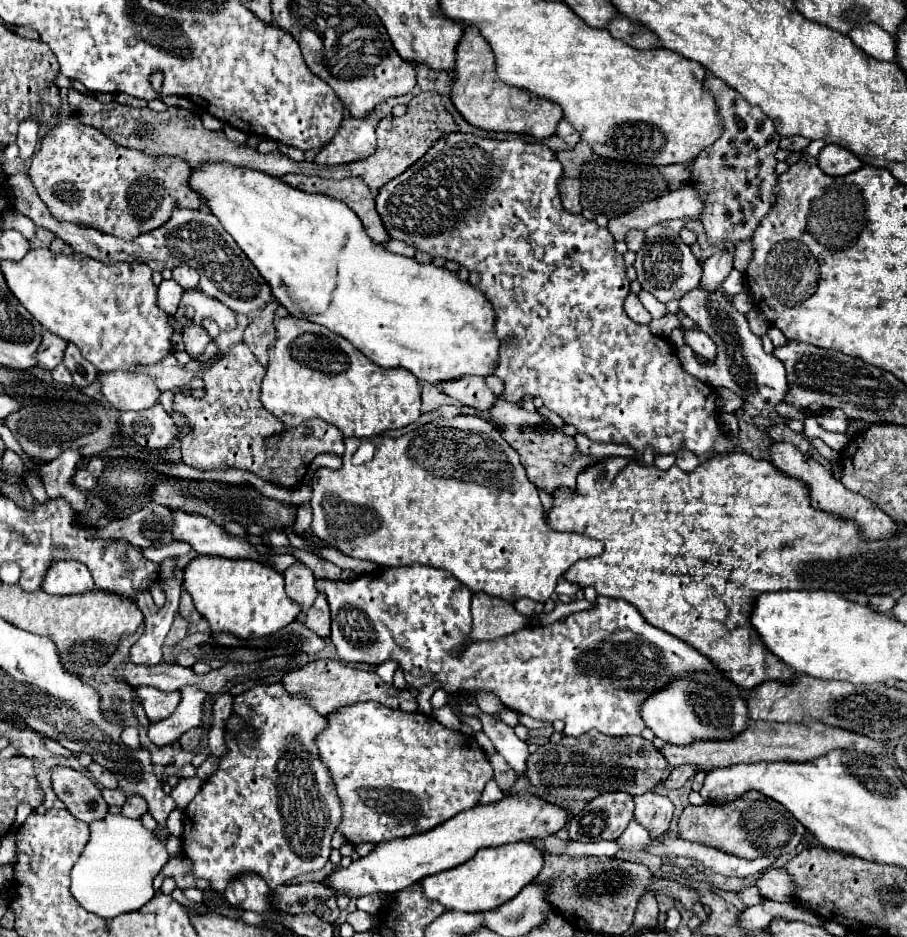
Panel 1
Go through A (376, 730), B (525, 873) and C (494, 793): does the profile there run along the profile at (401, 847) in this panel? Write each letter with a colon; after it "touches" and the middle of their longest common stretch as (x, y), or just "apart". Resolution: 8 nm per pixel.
A: touches (430, 829)
B: touches (475, 854)
C: touches (494, 801)

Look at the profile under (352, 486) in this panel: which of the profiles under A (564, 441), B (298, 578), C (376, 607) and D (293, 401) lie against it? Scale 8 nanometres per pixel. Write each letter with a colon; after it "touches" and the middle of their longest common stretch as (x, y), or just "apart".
A: touches (518, 458)
B: apart
C: touches (433, 567)
D: touches (353, 436)

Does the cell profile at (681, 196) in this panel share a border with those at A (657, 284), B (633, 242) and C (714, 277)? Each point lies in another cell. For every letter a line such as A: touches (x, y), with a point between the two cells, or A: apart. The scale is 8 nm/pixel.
A: touches (653, 224)
B: touches (631, 230)
C: apart

